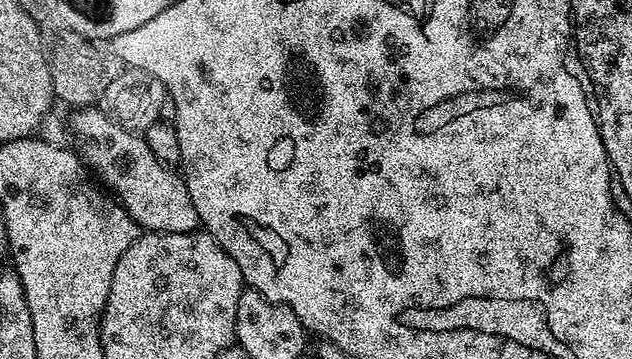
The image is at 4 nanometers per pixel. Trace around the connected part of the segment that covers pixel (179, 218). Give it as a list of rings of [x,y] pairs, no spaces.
[[[95,106],[80,107],[72,114],[71,128],[78,138],[76,147],[82,161],[97,176],[103,176],[104,182],[140,229],[189,232],[200,227],[184,177],[157,160],[140,133],[117,125]]]

